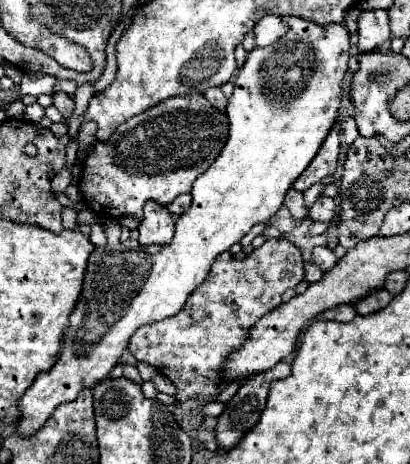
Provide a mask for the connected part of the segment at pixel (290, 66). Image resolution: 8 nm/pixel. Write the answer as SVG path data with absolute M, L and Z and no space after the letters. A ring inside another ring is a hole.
M282 16L282 20L290 26L288 34L272 46L254 48L248 54L246 64L240 68L234 94L226 106L226 114L230 118L230 138L212 166L194 182L190 192L192 206L188 212L184 212L184 216L178 218L172 242L164 246L140 246L136 240L124 240L118 246L98 246L90 254L80 298L70 314L70 326L64 330L60 358L50 368L50 372L40 374L20 398L20 418L16 422L16 432L22 438L36 434L52 416L52 412L60 404L72 402L82 388L92 388L104 380L118 364L130 336L140 326L178 314L190 294L208 278L216 256L240 242L252 226L268 222L280 210L284 194L308 168L318 148L326 140L340 110L342 80L346 76L352 50L350 34L342 24L318 26L310 20L294 16Z

